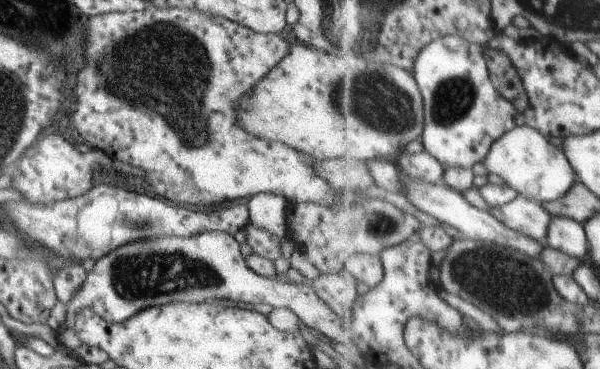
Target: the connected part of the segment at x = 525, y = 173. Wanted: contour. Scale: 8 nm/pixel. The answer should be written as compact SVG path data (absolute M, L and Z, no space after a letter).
M516 126L511 132L499 137L489 149L484 163L488 173L496 174L513 187L520 196L524 195L538 203L554 201L569 192L578 181L573 165L563 149L530 126Z

